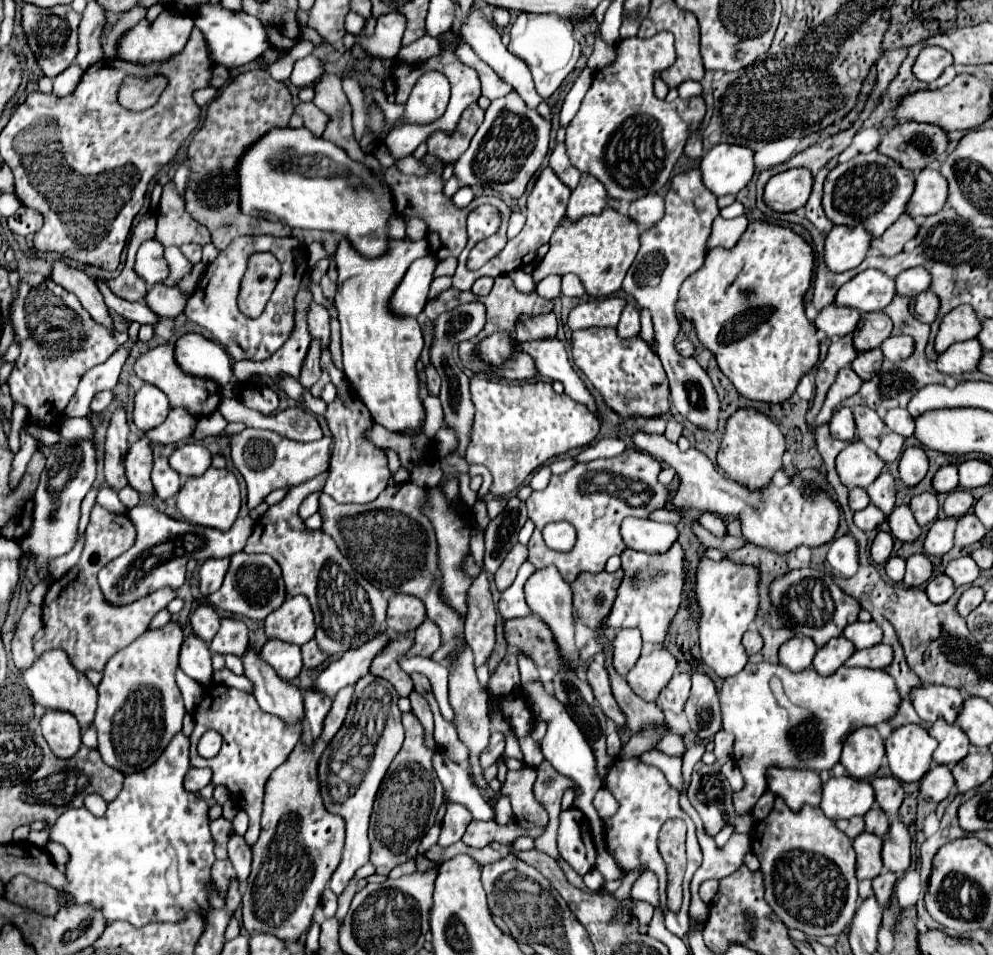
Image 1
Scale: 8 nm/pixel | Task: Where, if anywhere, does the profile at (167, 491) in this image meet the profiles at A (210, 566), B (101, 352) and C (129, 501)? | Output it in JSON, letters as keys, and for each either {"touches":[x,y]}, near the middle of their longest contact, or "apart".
{"A":"apart","B":"apart","C":"apart"}

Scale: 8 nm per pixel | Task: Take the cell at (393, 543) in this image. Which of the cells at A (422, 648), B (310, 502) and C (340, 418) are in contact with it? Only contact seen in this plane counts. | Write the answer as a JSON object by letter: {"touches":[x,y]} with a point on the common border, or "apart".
{"A":{"touches":[441,634]},"B":{"touches":[318,501]},"C":{"touches":[353,503]}}

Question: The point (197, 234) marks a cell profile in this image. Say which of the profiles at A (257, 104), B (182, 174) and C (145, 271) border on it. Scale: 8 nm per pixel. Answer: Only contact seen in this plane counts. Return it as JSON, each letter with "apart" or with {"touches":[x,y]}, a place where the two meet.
{"A":{"touches":[194,218]},"B":{"touches":[176,188]},"C":{"touches":[158,242]}}

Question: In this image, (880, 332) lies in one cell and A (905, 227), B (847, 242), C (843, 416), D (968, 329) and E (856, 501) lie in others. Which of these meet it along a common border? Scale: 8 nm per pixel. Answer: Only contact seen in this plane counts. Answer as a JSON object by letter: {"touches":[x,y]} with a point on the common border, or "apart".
{"A":"apart","B":"apart","C":"apart","D":"apart","E":"apart"}

